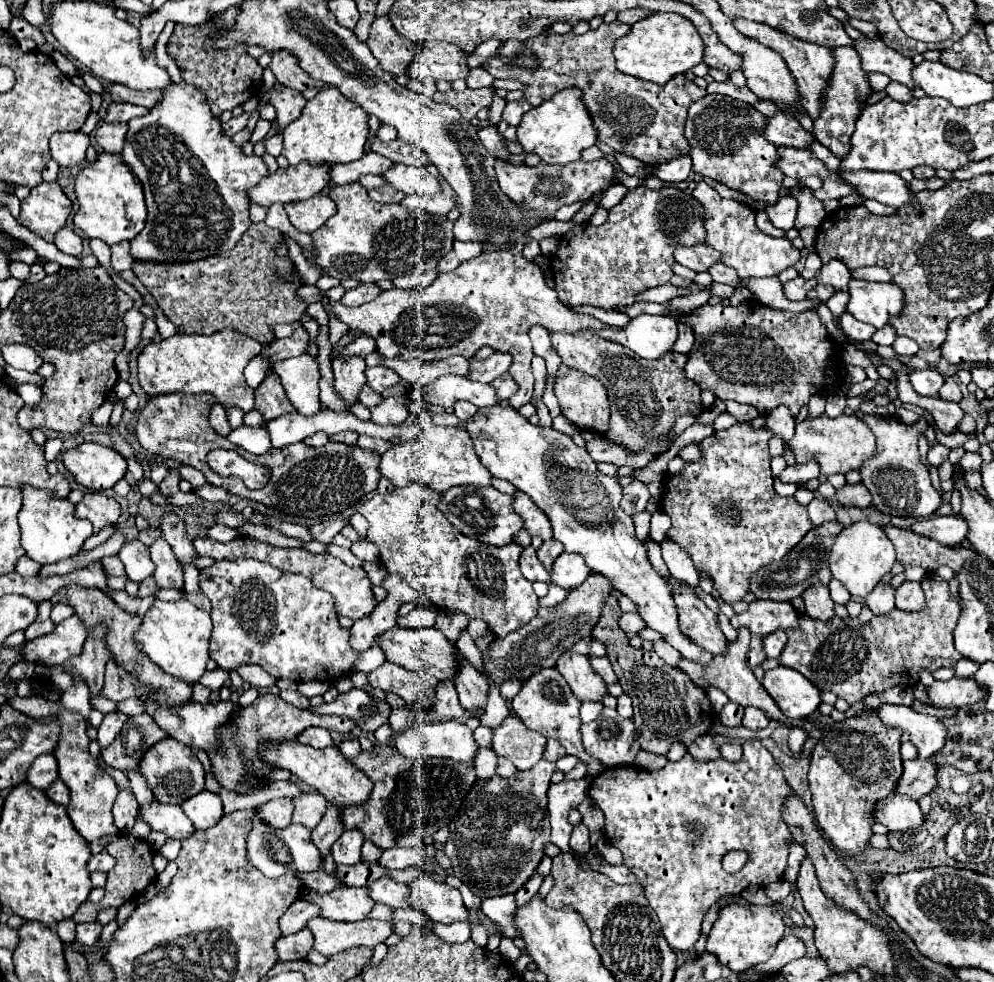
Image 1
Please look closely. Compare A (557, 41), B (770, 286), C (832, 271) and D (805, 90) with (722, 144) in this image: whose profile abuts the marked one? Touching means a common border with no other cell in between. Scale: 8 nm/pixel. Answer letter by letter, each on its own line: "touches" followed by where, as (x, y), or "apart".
A: touches (686, 119)
B: apart
C: apart
D: apart

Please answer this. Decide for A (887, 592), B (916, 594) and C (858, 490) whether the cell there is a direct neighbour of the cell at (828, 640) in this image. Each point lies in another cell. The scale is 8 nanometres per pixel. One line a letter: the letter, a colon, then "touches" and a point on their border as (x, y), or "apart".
A: touches (885, 614)
B: touches (915, 610)
C: apart

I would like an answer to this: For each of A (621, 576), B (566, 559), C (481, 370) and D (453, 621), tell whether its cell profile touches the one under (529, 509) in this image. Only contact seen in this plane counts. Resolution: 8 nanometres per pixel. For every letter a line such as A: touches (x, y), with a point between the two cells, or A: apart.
A: touches (539, 509)
B: apart
C: apart
D: apart

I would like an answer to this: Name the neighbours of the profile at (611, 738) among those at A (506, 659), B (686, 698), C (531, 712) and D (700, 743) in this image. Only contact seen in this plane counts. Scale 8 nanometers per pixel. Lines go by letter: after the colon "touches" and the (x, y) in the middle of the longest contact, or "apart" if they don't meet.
A: apart
B: touches (635, 734)
C: touches (585, 748)
D: apart

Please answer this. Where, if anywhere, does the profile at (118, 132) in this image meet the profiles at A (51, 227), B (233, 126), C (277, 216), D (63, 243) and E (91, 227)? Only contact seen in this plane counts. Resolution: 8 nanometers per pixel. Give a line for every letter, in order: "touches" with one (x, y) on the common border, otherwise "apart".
A: apart
B: apart
C: apart
D: apart
E: touches (112, 153)

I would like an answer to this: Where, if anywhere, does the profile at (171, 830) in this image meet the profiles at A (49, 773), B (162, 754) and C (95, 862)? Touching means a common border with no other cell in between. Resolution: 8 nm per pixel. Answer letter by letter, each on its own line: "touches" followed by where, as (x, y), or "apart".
A: apart
B: touches (167, 803)
C: apart

